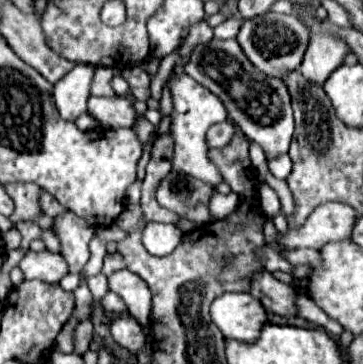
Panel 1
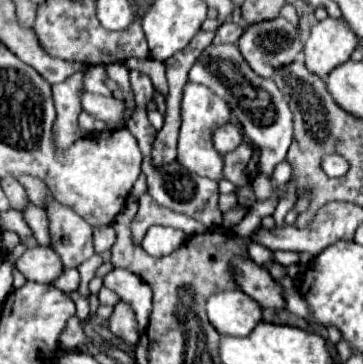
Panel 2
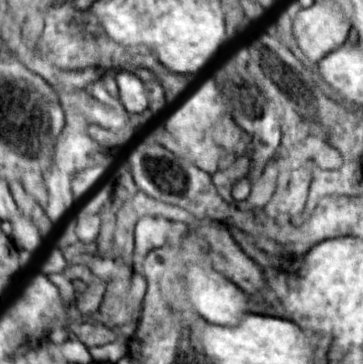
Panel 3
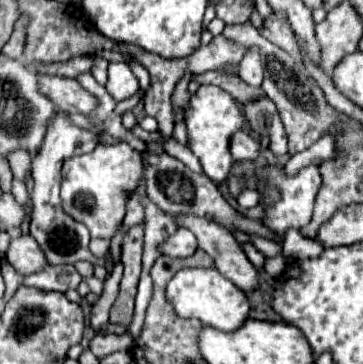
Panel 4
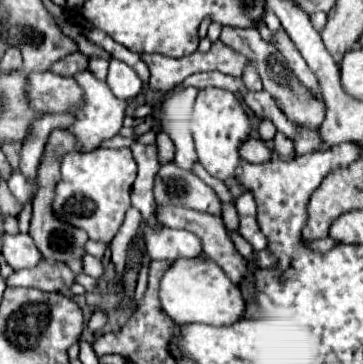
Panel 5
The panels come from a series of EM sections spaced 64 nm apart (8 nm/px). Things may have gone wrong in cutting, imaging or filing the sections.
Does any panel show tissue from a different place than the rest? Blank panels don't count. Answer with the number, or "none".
none

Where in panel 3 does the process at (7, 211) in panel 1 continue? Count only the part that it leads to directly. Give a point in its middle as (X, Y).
(1, 202)

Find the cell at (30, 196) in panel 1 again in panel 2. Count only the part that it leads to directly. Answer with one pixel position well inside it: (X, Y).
(19, 201)

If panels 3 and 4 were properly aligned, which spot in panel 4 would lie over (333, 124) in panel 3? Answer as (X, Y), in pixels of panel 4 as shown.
(341, 132)

